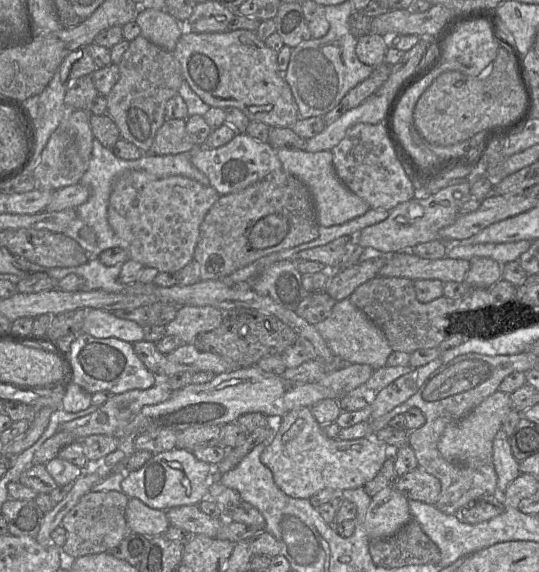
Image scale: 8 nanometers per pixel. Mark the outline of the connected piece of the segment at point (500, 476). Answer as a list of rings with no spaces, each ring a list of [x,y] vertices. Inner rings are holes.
[[[500,429],[493,442],[492,464],[497,474],[497,489],[505,492],[509,484],[520,475],[519,464],[511,451],[508,437]]]

